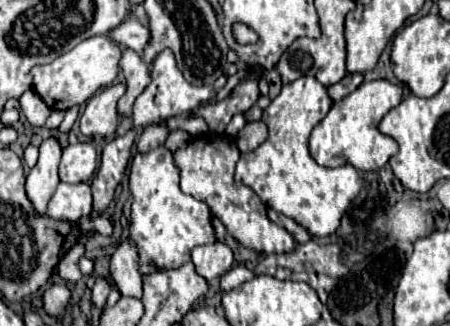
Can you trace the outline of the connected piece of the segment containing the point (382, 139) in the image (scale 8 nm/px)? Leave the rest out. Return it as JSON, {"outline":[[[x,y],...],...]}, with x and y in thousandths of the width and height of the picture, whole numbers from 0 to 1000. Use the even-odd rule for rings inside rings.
{"outline":[[[840,242],[804,255],[787,285],[747,310],[729,353],[698,390],[689,414],[689,475],[707,506],[756,512],[782,506],[796,525],[836,525],[858,506],[858,494],[884,469],[884,439],[840,402],[844,365],[893,310],[893,273],[867,248]]]}

